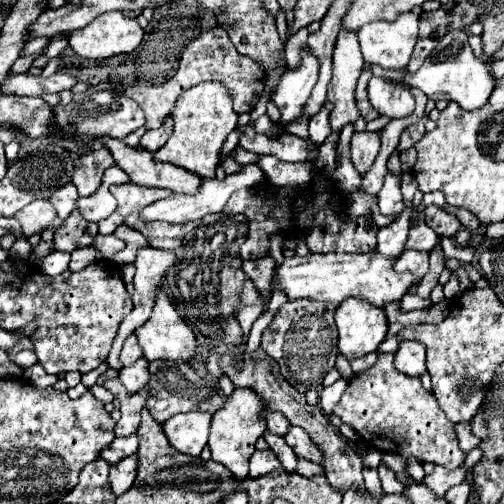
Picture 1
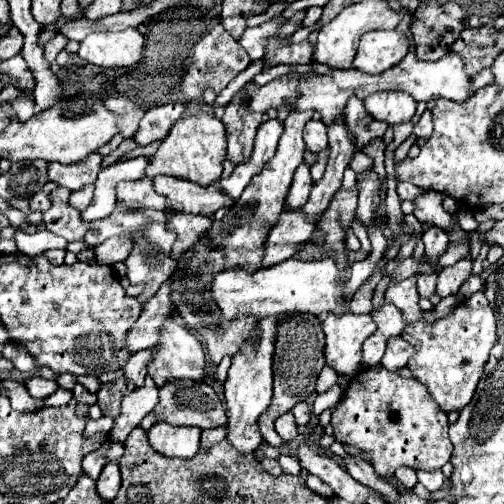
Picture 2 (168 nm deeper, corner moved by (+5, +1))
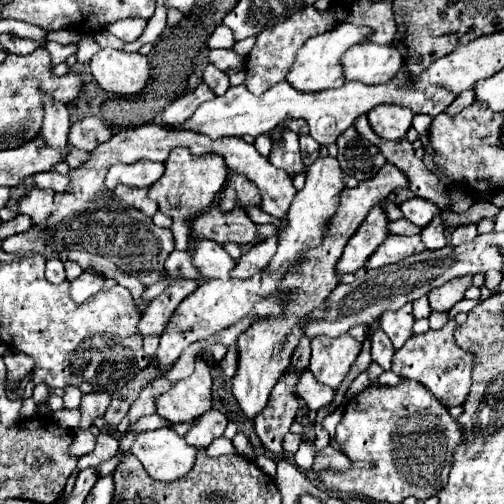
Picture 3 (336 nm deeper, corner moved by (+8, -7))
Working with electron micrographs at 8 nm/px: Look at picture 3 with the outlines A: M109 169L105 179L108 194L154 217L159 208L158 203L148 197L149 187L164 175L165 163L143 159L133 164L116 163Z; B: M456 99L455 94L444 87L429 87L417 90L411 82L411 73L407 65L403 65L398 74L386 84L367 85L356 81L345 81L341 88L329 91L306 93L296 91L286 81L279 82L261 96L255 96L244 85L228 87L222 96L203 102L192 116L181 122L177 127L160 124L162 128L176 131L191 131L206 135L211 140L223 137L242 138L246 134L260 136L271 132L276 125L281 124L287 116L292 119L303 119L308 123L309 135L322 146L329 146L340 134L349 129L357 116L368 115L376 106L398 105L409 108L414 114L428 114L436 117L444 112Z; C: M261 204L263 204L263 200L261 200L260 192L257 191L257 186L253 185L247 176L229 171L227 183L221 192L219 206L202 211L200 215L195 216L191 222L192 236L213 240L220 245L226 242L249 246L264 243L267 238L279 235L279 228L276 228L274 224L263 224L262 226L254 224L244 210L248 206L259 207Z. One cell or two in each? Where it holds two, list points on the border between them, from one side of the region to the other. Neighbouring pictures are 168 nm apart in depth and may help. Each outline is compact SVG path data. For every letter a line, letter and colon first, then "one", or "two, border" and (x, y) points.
A: two, border (148, 187), (134, 187), (118, 183), (112, 193)
B: one
C: two, border (218, 206), (223, 212), (232, 211), (237, 207), (243, 209)

